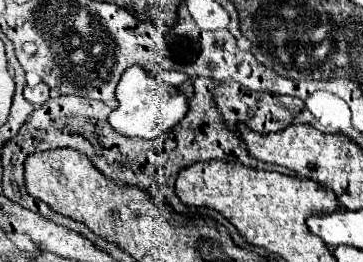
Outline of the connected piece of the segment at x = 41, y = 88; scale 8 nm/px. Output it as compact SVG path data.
M41 83L41 85L37 85L37 87L27 87L27 89L23 91L23 95L25 95L25 99L27 99L29 103L33 103L35 107L41 107L41 105L49 99L49 87L47 87L45 83Z

